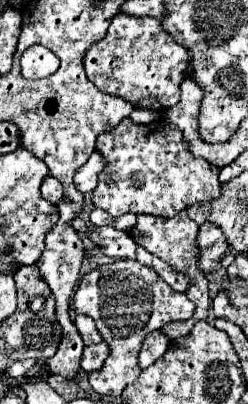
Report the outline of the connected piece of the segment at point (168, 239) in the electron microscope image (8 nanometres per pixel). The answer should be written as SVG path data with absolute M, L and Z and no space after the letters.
M180 212L178 216L174 218L154 218L154 216L148 216L148 214L138 214L136 216L136 224L130 228L128 236L138 242L146 252L154 254L156 258L160 260L166 260L174 270L178 272L186 272L190 278L192 278L192 288L188 288L186 296L190 296L190 300L196 304L196 312L190 320L186 322L178 322L178 324L166 324L166 328L162 328L162 332L168 336L168 338L180 338L180 336L186 336L192 326L198 322L198 320L204 320L208 316L208 310L210 310L210 298L208 298L208 280L204 276L204 272L200 270L200 264L198 264L198 244L196 244L196 236L198 236L198 224L194 224L194 220L188 218L186 212Z

